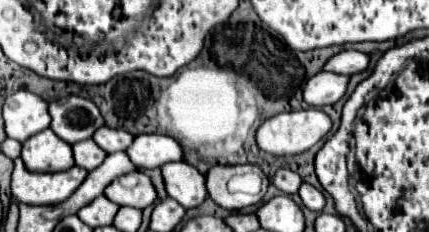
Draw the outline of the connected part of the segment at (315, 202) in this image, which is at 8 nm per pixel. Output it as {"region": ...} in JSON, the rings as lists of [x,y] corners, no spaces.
{"region":[[[303,184],[303,186],[299,188],[299,196],[301,196],[301,202],[303,202],[309,210],[313,210],[313,212],[317,212],[317,214],[325,208],[325,196],[323,196],[323,192],[317,190],[317,188],[311,186],[311,184]]]}

